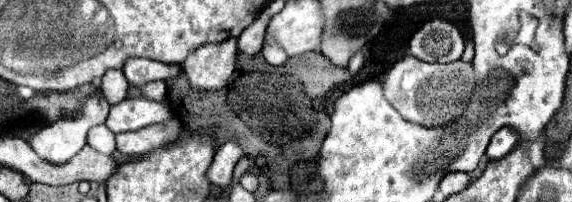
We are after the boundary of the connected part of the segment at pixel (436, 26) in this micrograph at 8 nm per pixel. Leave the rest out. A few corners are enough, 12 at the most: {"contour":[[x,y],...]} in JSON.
{"contour":[[431,18],[411,36],[423,62],[455,62],[463,36],[447,18]]}

